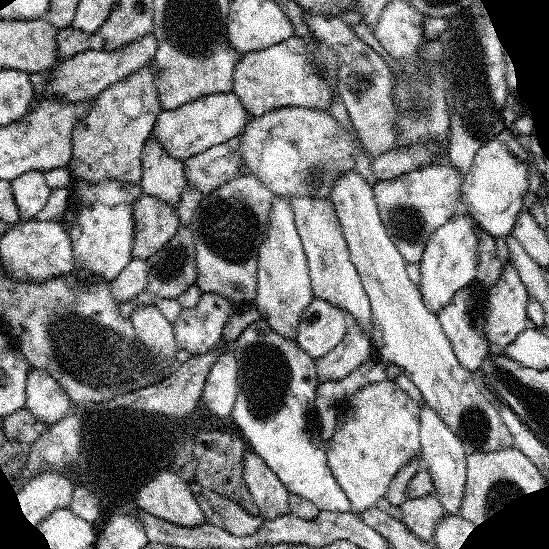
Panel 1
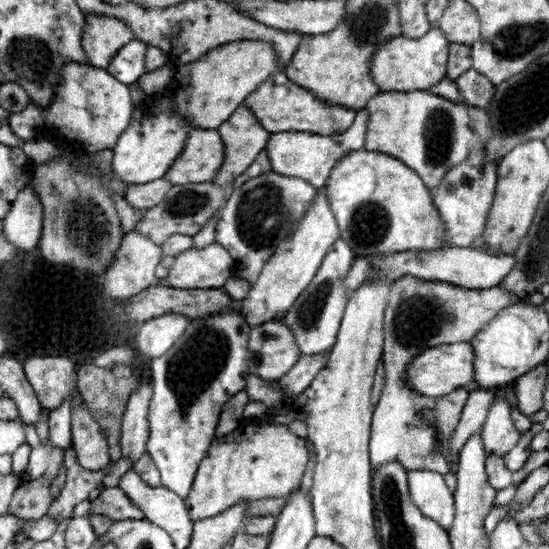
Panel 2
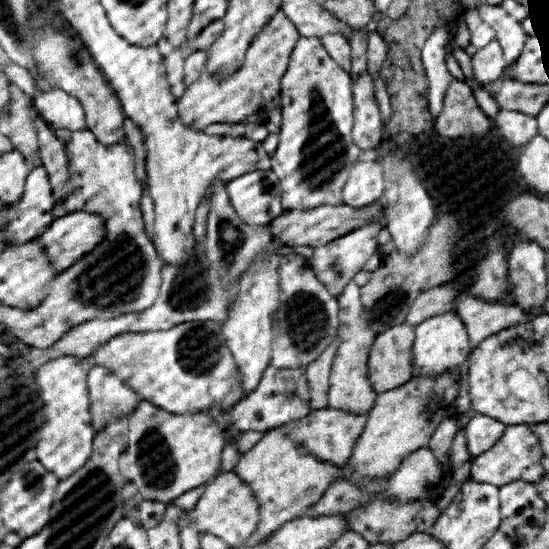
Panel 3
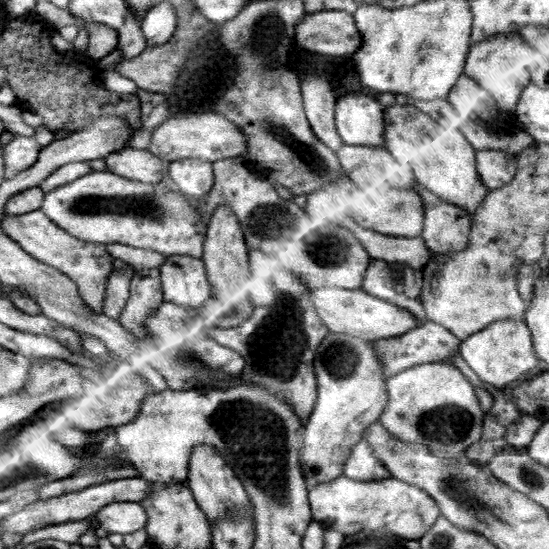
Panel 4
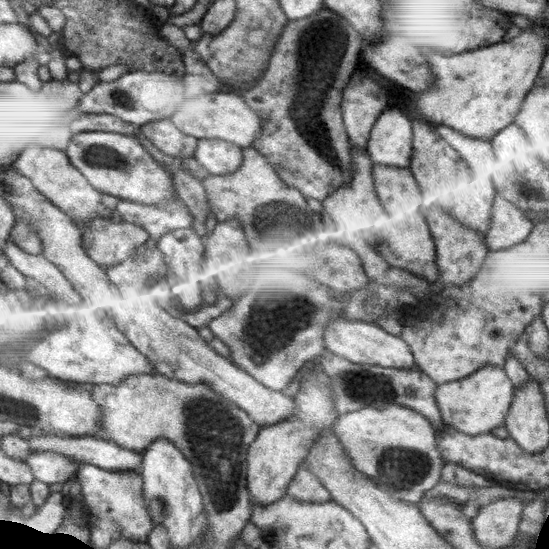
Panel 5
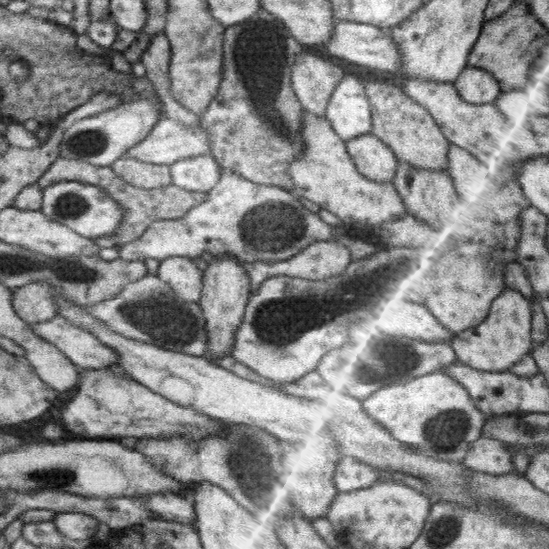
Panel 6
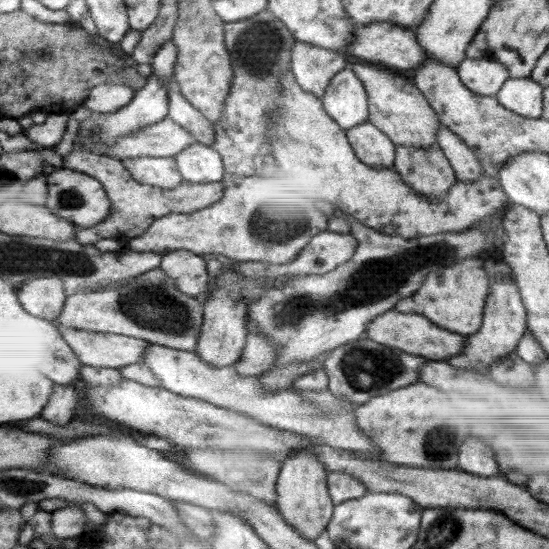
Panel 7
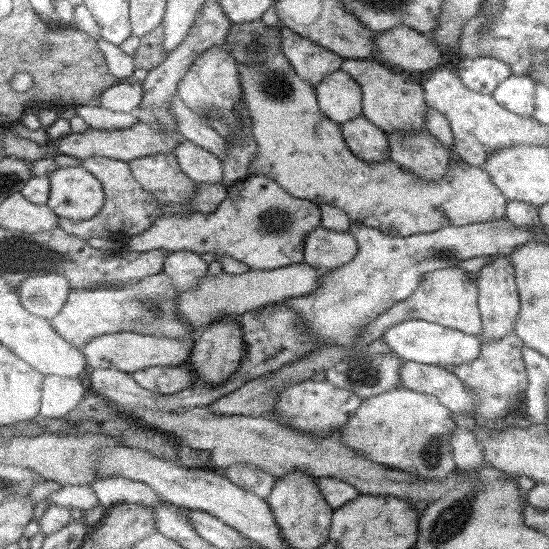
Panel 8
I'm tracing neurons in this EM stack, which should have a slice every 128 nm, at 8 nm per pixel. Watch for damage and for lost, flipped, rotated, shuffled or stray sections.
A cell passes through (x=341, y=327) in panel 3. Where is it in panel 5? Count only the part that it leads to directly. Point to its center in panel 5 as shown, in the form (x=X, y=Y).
(x=404, y=238)

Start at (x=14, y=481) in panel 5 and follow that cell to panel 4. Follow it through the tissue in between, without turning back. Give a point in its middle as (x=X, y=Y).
(x=70, y=532)

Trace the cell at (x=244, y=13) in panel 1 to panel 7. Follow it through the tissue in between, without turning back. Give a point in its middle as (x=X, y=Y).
(x=505, y=323)

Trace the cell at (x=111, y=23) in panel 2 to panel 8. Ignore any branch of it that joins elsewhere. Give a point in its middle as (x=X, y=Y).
(x=533, y=18)

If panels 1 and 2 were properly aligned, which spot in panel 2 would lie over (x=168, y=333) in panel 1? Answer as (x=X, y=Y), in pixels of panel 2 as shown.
(x=155, y=255)

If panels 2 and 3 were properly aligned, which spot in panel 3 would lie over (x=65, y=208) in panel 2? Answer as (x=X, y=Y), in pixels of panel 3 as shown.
(x=495, y=275)

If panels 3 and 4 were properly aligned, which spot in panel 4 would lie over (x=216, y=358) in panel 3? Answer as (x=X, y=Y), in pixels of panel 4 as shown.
(x=351, y=343)

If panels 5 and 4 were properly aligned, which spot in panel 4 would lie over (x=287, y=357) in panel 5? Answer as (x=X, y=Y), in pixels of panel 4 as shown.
(x=306, y=351)

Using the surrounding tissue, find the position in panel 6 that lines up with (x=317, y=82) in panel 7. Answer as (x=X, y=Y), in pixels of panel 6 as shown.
(x=313, y=88)

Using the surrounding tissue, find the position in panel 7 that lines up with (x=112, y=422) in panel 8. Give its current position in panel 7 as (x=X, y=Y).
(x=112, y=422)

